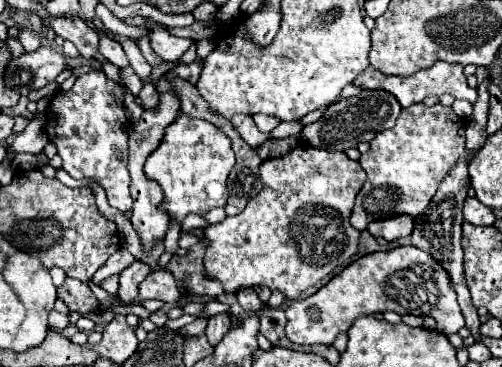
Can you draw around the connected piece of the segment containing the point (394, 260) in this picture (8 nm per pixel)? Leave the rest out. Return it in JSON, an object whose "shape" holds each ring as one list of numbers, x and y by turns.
{"shape":[[398,245,388,251,360,257,342,273,332,277,314,295,294,301,286,309,286,337,300,345,332,345,336,335,348,331,356,317,382,311,432,317,436,321,436,329,444,335,458,333,458,329,464,327,448,271,444,271,444,267,440,267,440,263,436,263,430,253,414,245]]}

